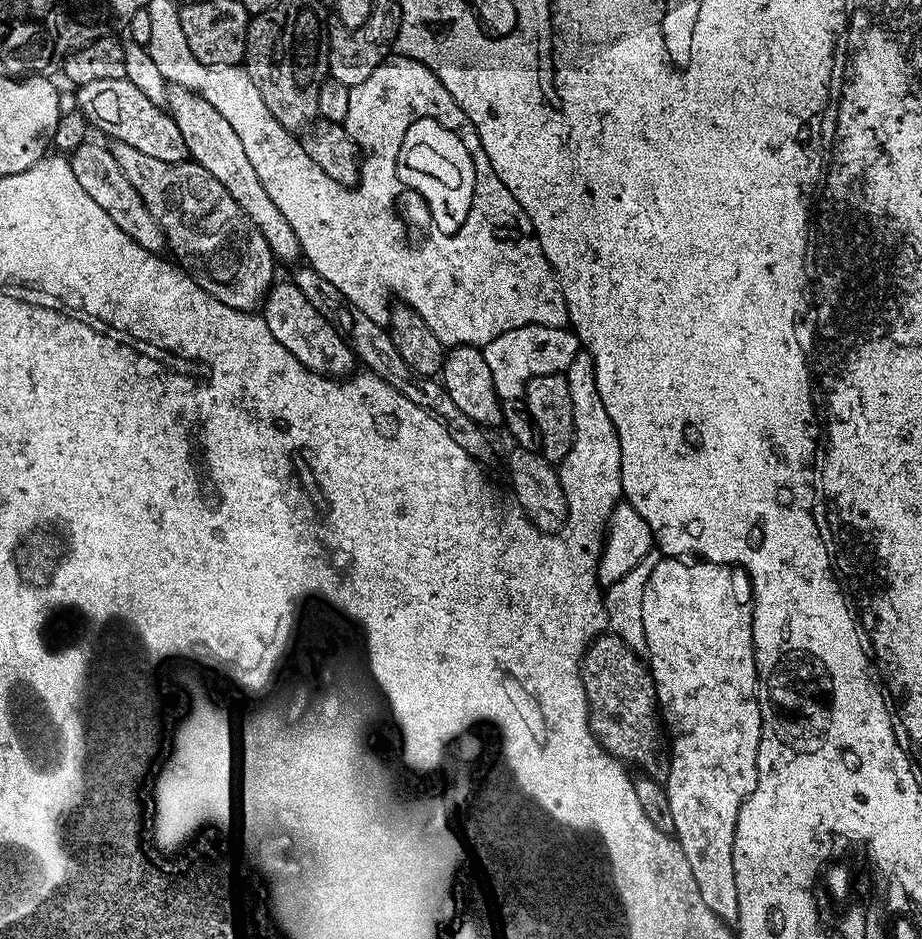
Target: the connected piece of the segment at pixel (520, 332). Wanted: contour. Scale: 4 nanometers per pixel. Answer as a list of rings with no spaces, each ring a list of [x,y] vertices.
[[[537,324],[506,330],[506,334],[498,334],[494,342],[484,345],[482,349],[486,366],[494,378],[496,393],[504,402],[519,401],[524,394],[524,385],[530,382],[530,378],[538,378],[542,374],[558,376],[567,373],[570,362],[574,362],[574,354],[581,350],[580,339],[567,327],[551,328]]]

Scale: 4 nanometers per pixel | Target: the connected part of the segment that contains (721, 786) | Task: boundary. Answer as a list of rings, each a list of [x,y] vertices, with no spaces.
[[[662,558],[658,566],[654,566],[654,574],[650,574],[650,582],[646,582],[646,591],[642,593],[642,627],[646,629],[646,663],[652,670],[652,681],[656,687],[658,711],[666,725],[666,732],[672,735],[672,765],[668,768],[668,812],[672,815],[672,828],[675,839],[686,854],[704,899],[705,906],[719,920],[734,922],[738,918],[738,882],[734,882],[734,834],[738,814],[744,805],[744,799],[756,789],[758,782],[758,750],[762,734],[762,714],[758,695],[758,677],[756,675],[756,651],[752,637],[752,579],[743,568],[727,564],[709,564],[692,562],[684,558]]]

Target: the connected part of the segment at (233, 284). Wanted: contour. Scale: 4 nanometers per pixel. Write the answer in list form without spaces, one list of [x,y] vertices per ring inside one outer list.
[[[117,140],[111,141],[110,147],[114,162],[118,162],[130,186],[138,190],[146,210],[154,214],[165,241],[180,255],[179,267],[218,302],[239,312],[259,309],[274,283],[272,275],[278,264],[266,238],[262,238],[238,202],[230,198],[230,190],[210,170],[202,170],[195,162],[161,162]]]

